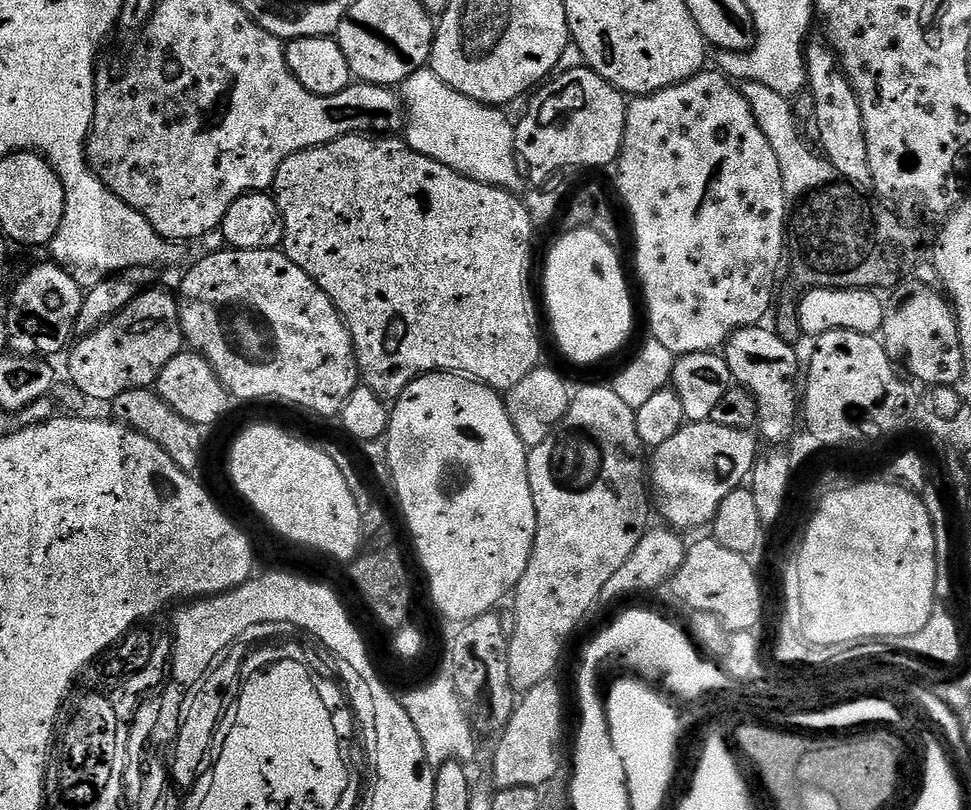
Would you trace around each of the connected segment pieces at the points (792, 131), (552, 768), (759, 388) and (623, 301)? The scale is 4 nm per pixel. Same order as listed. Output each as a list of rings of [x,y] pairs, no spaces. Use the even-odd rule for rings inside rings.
[[[751,82],[745,83],[742,91],[754,114],[754,122],[758,122],[762,134],[766,134],[766,142],[774,146],[774,155],[778,157],[778,170],[782,170],[782,186],[789,198],[803,198],[809,192],[827,188],[837,179],[834,166],[824,159],[823,155],[815,151],[812,153],[807,142],[800,137],[800,132],[796,129],[796,116],[792,113],[793,101],[789,97]]]
[[[556,678],[538,682],[538,686],[517,699],[508,724],[496,742],[492,780],[497,789],[526,786],[540,790],[543,784],[550,783],[559,774],[560,747],[564,744],[564,692]]]
[[[753,326],[750,328],[740,328],[732,333],[727,344],[722,349],[724,361],[730,366],[730,374],[733,381],[739,387],[745,388],[756,396],[758,402],[758,432],[765,440],[768,439],[772,446],[780,446],[783,440],[788,440],[798,428],[798,381],[802,376],[802,360],[796,357],[797,349],[791,344],[787,344],[771,327]]]
[[[583,228],[577,232],[565,231],[563,235],[548,252],[548,265],[544,268],[544,304],[552,319],[557,346],[576,364],[596,364],[614,355],[632,332],[632,296],[628,293],[628,280],[624,277],[617,249],[597,232]]]

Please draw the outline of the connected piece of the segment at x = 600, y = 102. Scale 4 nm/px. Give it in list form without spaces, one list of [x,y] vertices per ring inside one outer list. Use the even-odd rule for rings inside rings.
[[[579,67],[539,85],[515,125],[516,154],[533,185],[543,185],[559,168],[604,168],[619,161],[629,101],[591,68]]]

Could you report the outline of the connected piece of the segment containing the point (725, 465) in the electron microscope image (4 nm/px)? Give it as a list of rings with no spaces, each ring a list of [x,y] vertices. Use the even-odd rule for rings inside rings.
[[[691,421],[685,423],[673,438],[662,446],[653,449],[648,464],[650,492],[656,511],[660,512],[669,527],[680,532],[692,528],[704,527],[711,523],[716,516],[718,506],[725,500],[726,495],[741,487],[752,473],[759,453],[757,433],[753,429],[735,430],[733,427],[719,426],[712,421]]]

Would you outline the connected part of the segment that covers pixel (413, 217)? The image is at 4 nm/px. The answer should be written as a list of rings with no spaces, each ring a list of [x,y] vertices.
[[[353,134],[351,136],[343,136],[329,144],[323,144],[317,148],[307,148],[301,152],[294,153],[293,156],[287,156],[278,166],[276,178],[272,181],[270,192],[271,195],[276,197],[276,205],[282,214],[282,222],[284,223],[282,251],[290,258],[290,262],[294,262],[294,266],[302,266],[302,270],[306,270],[306,274],[310,274],[312,281],[324,291],[330,298],[330,302],[334,302],[338,314],[342,317],[344,325],[347,326],[352,335],[352,347],[356,353],[356,365],[360,367],[360,379],[363,387],[374,390],[374,394],[378,394],[381,400],[385,402],[395,401],[400,392],[406,390],[406,386],[410,381],[417,380],[417,378],[425,376],[428,372],[454,372],[461,376],[478,380],[481,384],[486,385],[487,388],[493,388],[495,392],[507,394],[511,388],[518,386],[518,382],[522,382],[522,378],[526,378],[526,374],[533,372],[541,363],[540,328],[536,325],[536,308],[532,305],[532,292],[528,289],[528,275],[532,272],[532,233],[534,233],[534,227],[530,220],[530,214],[527,213],[527,206],[517,193],[507,192],[482,182],[474,182],[470,178],[450,170],[450,166],[442,166],[442,162],[434,162],[434,158],[426,158],[426,154],[418,154],[418,150],[414,150],[408,145],[407,139],[397,138],[392,134]]]

